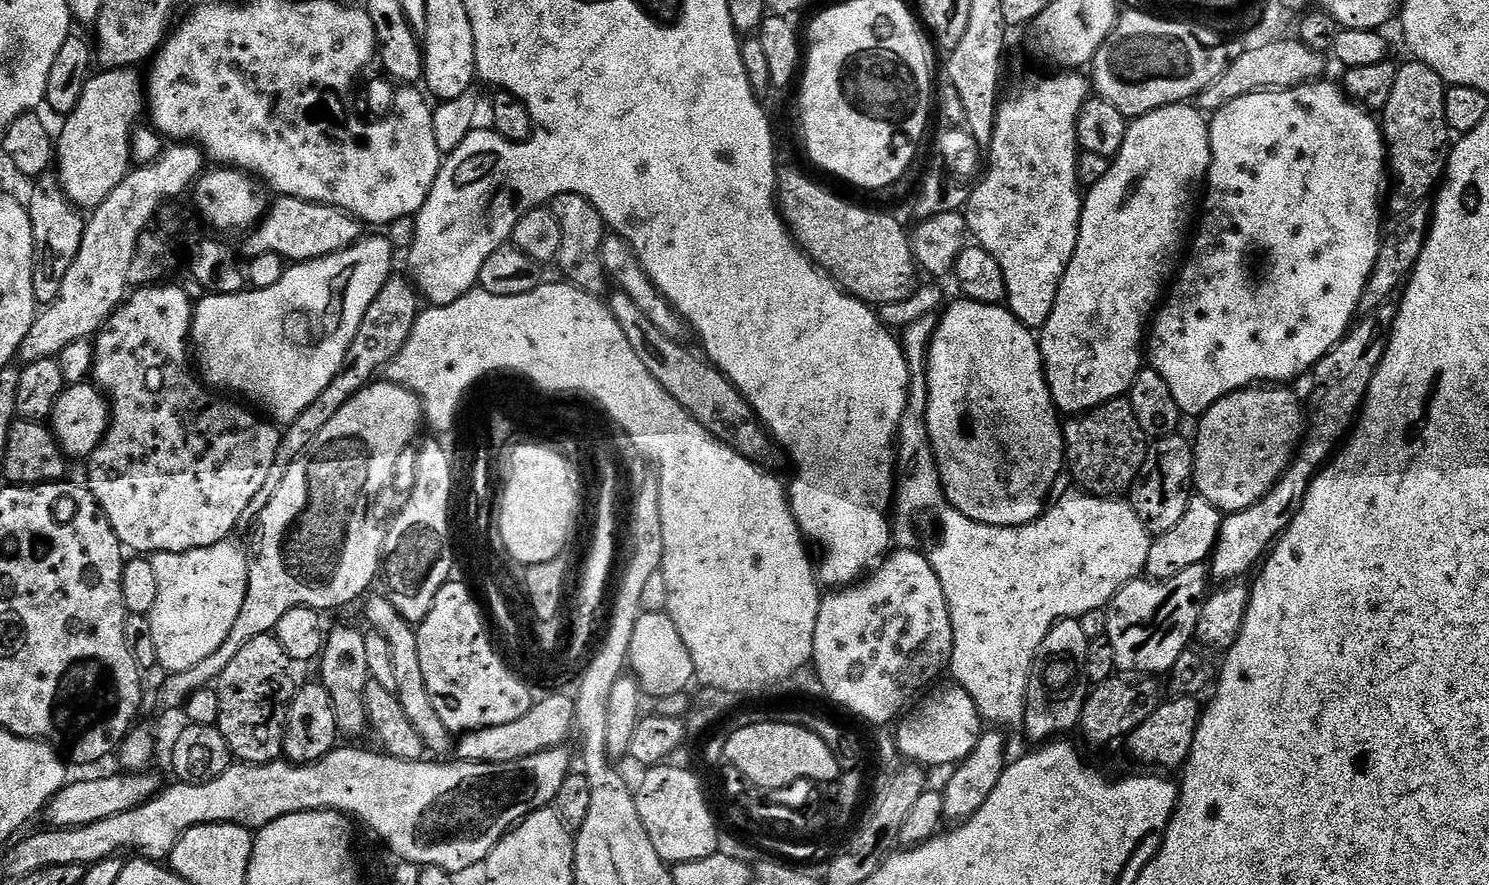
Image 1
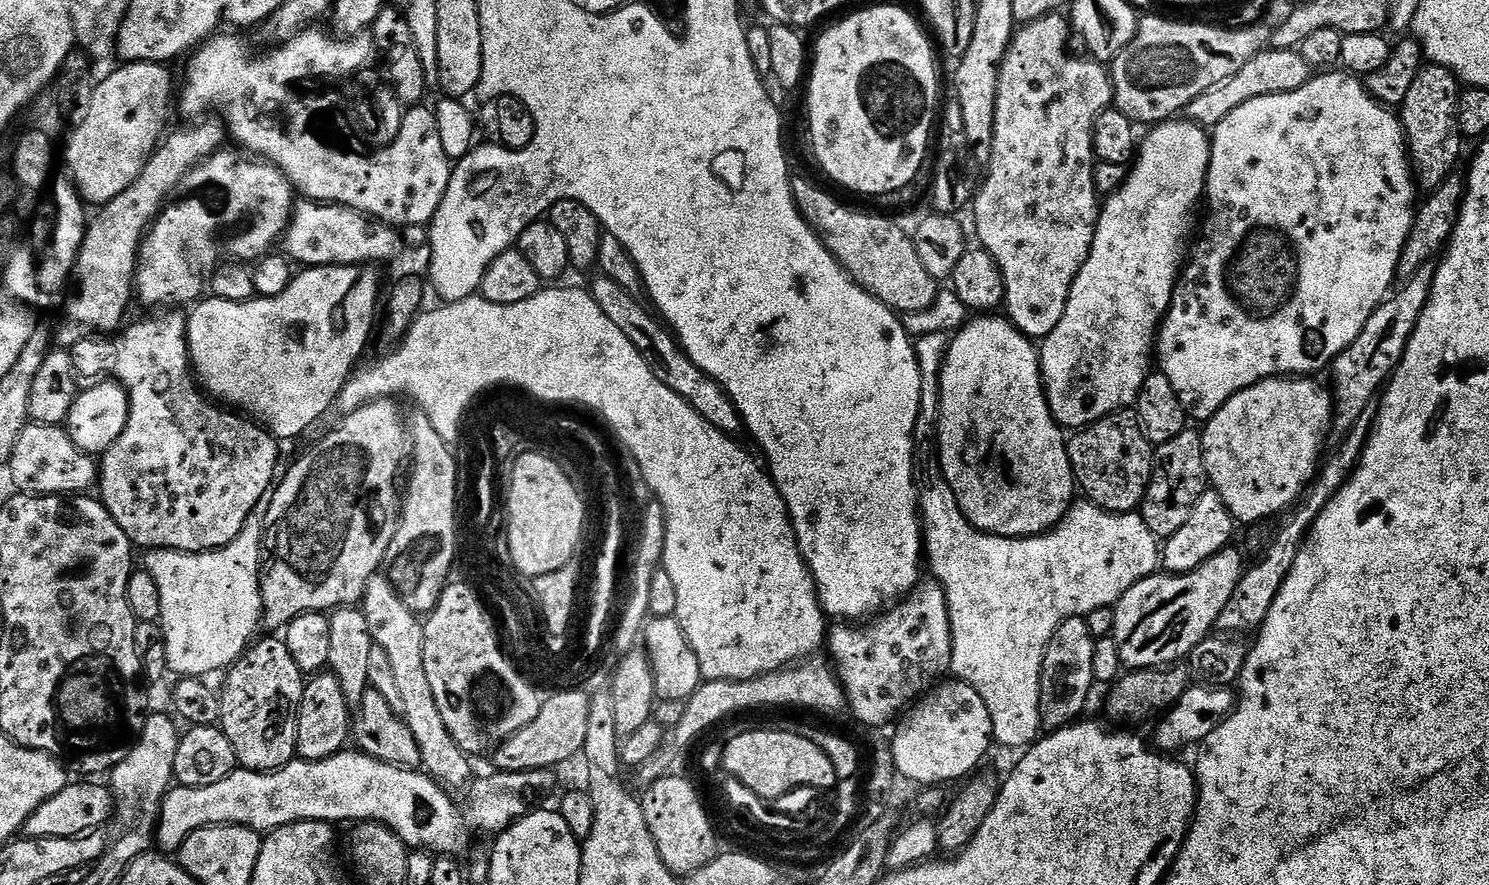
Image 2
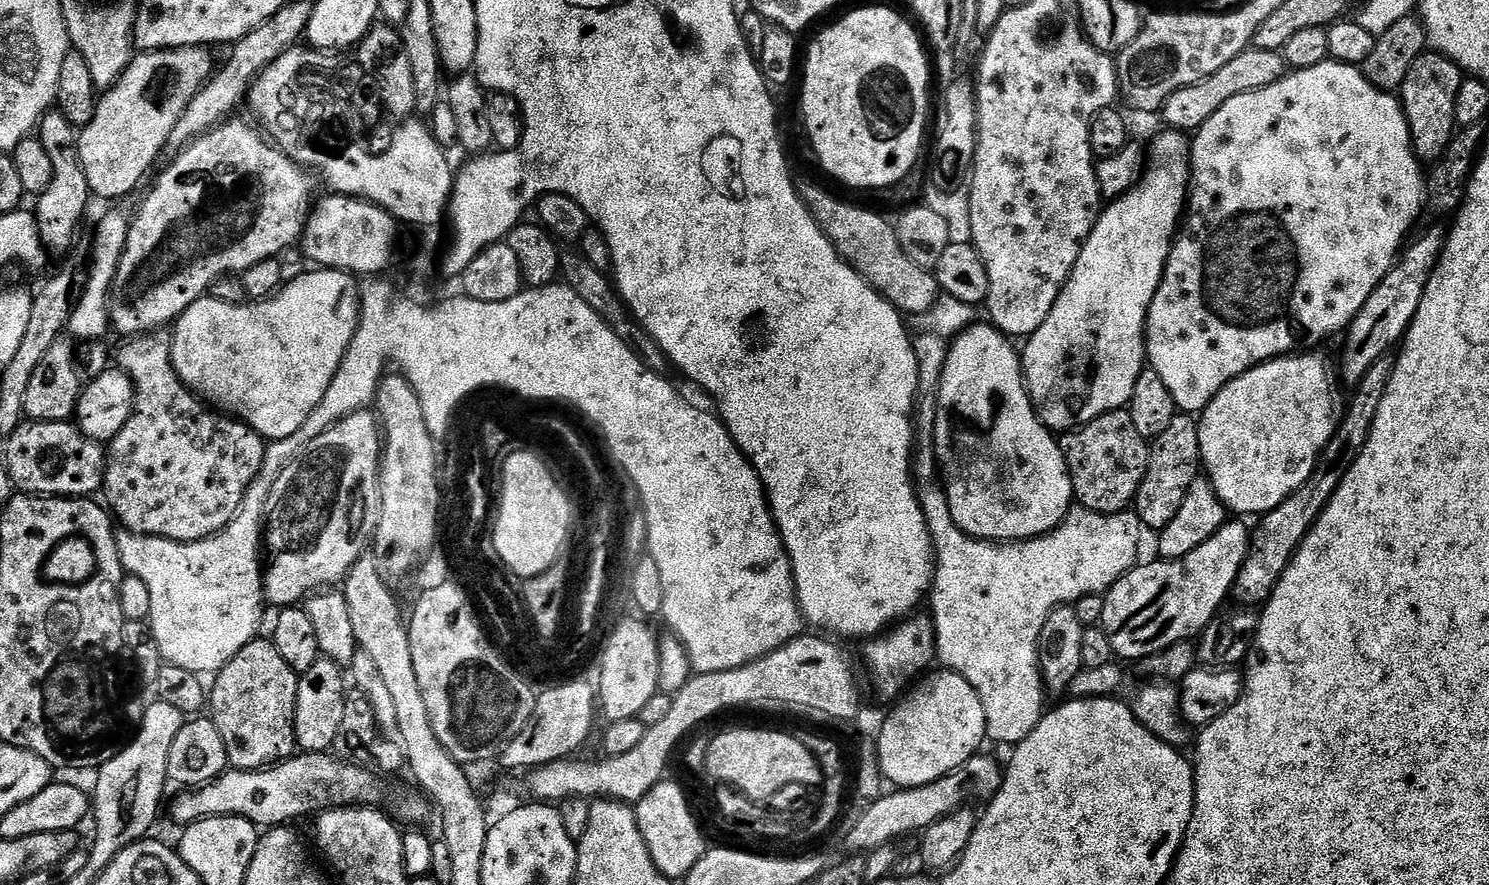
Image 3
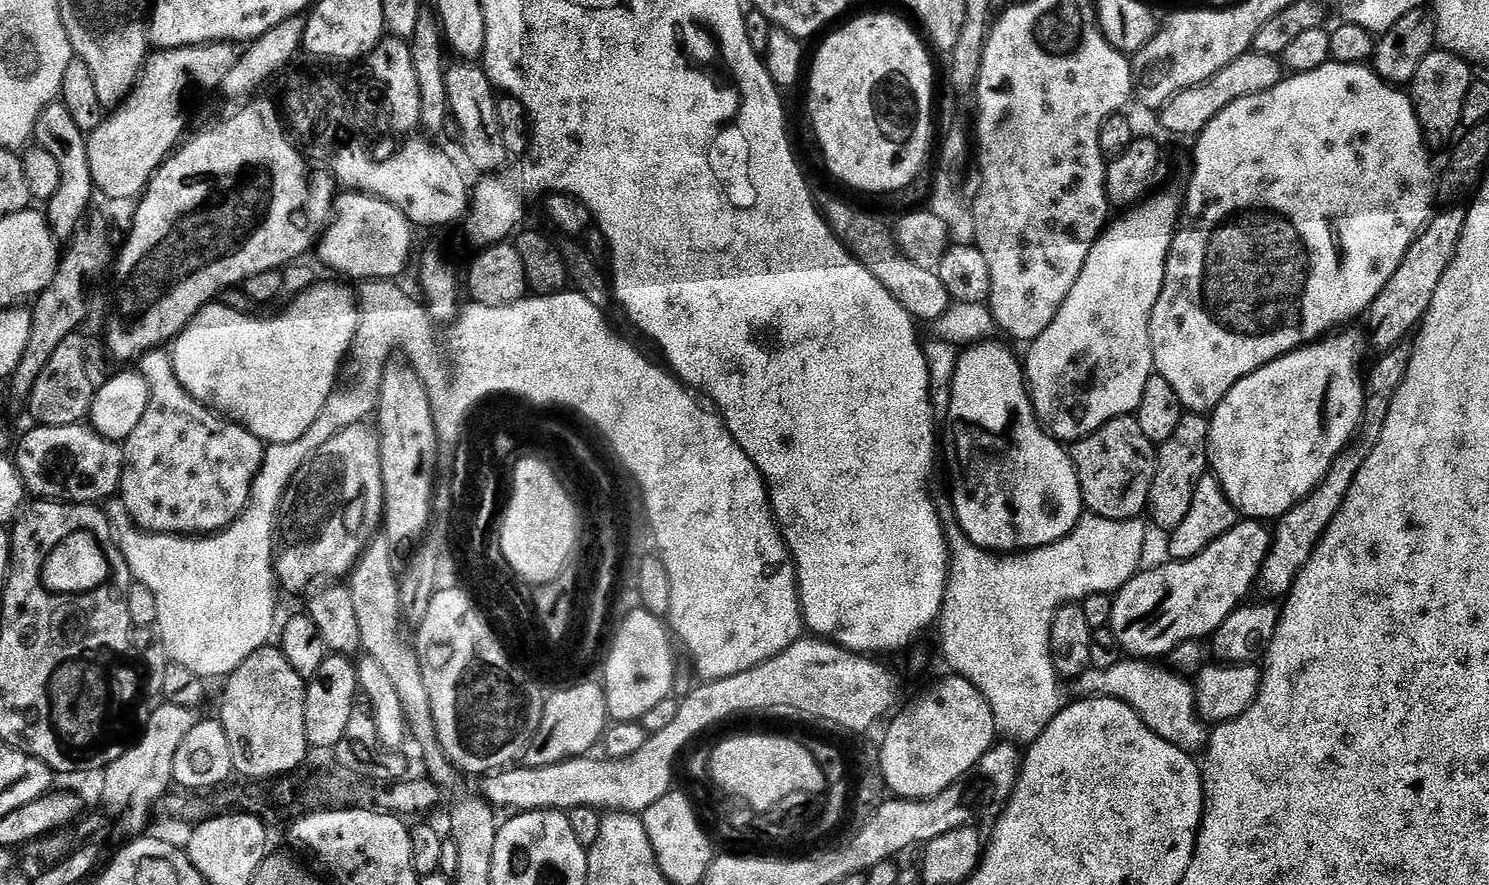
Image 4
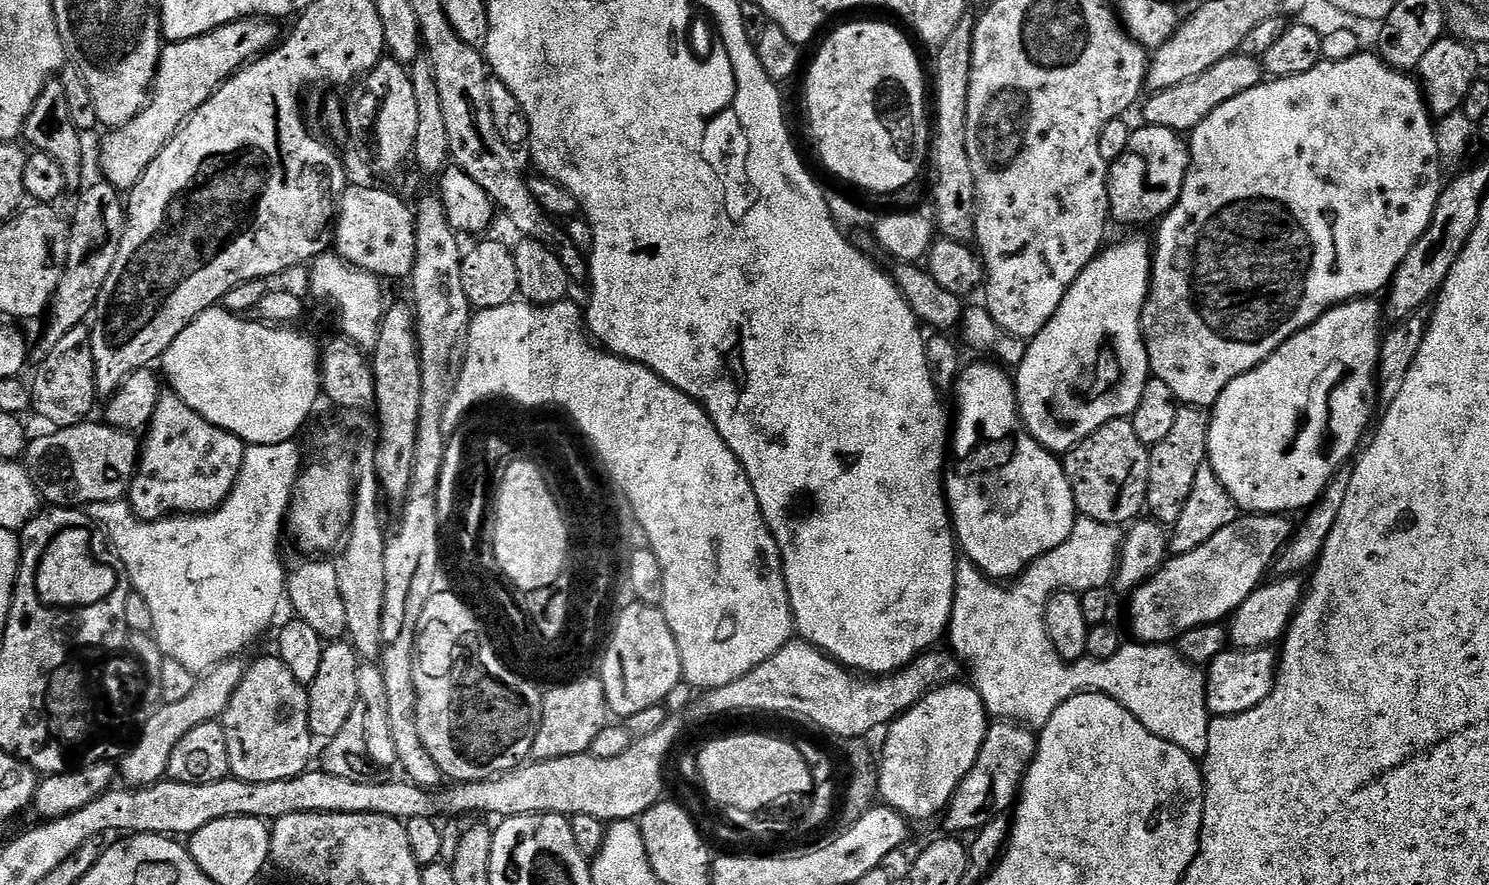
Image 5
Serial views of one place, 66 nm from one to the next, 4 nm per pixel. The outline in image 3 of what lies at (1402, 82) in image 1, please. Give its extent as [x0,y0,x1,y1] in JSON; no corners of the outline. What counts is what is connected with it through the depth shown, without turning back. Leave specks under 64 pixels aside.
[1402,50,1465,161]

